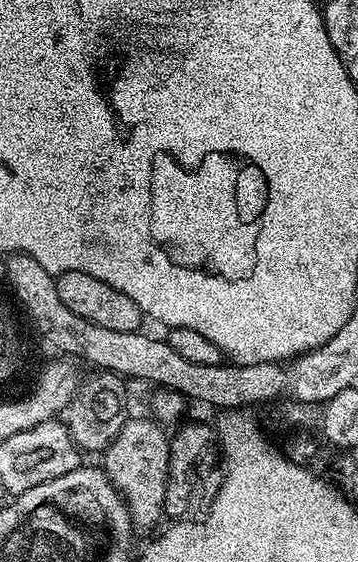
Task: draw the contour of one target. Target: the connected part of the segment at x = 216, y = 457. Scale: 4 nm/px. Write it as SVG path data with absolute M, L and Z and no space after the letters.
M186 424L176 434L173 433L169 446L169 480L165 486L165 506L163 513L172 520L195 519L203 515L215 500L222 485L224 462L221 458L221 445L215 429L206 424Z

